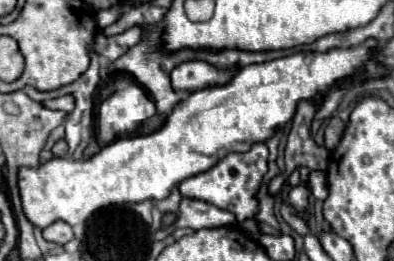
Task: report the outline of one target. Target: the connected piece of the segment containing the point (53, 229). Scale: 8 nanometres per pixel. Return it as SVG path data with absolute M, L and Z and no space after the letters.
M55 221L55 223L49 225L47 229L43 229L43 237L45 237L47 241L65 245L65 243L71 241L75 235L73 235L73 229L71 229L69 223L65 223L65 221Z

